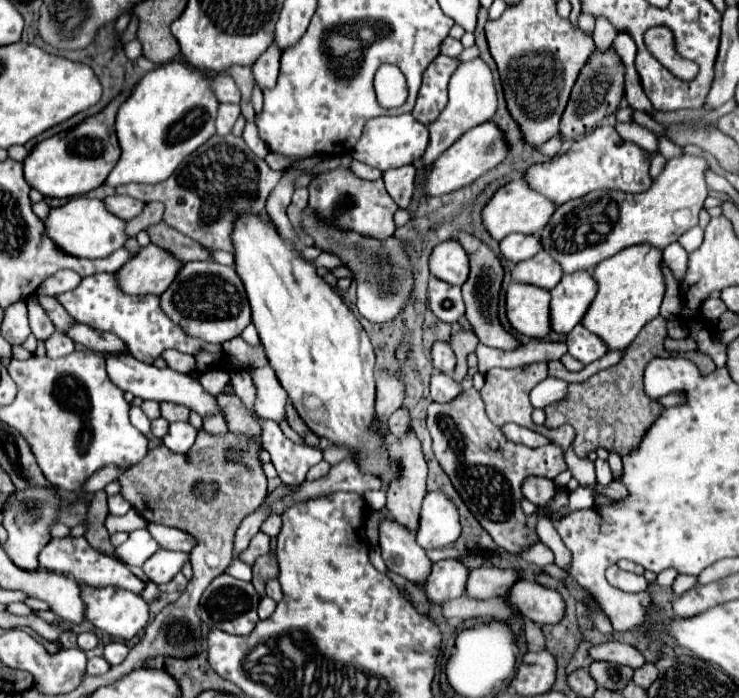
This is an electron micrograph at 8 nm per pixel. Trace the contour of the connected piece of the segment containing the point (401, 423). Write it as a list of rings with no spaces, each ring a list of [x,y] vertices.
[[[400,407],[400,409],[388,419],[388,427],[390,427],[390,433],[392,433],[396,439],[406,437],[406,433],[408,433],[408,429],[410,429],[410,411],[408,411],[408,407]]]

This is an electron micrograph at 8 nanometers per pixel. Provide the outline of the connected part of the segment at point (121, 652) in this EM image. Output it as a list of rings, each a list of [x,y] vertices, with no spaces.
[[[110,641],[110,643],[104,645],[104,659],[110,665],[120,665],[126,659],[128,651],[130,651],[130,647],[126,643],[122,643],[122,641]]]

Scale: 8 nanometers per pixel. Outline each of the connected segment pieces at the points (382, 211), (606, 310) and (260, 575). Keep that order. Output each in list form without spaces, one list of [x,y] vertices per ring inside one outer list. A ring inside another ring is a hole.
[[[338,167],[338,169],[316,175],[310,181],[308,191],[310,191],[308,205],[312,209],[316,209],[318,215],[328,223],[334,223],[342,229],[352,229],[356,233],[364,233],[364,235],[370,235],[376,239],[384,239],[384,237],[392,235],[396,229],[394,213],[396,213],[398,205],[388,195],[382,177],[376,181],[362,181],[350,169]]]
[[[648,243],[632,245],[616,253],[616,257],[610,257],[608,261],[602,261],[600,265],[596,265],[592,275],[598,281],[598,293],[614,291],[614,295],[610,297],[608,293],[604,293],[600,301],[596,295],[582,323],[588,331],[600,335],[610,345],[610,351],[626,349],[634,341],[638,331],[644,327],[644,323],[652,321],[660,313],[660,303],[666,291],[666,281],[662,273],[662,249],[656,249],[654,245],[648,245]],[[604,283],[606,285],[614,283],[616,287],[608,289],[604,287]]]
[[[271,538],[270,553],[268,555],[262,555],[256,559],[254,563],[254,579],[252,579],[252,585],[254,589],[258,591],[260,597],[264,597],[264,583],[268,579],[274,579],[278,577],[278,563],[276,563],[276,538]]]

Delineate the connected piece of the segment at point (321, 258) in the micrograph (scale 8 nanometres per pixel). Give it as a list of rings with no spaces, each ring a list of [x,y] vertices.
[[[322,253],[322,255],[318,255],[318,257],[312,261],[312,265],[314,265],[314,267],[332,269],[332,267],[340,267],[342,263],[340,263],[340,259],[338,259],[336,255],[332,255],[332,253]]]

